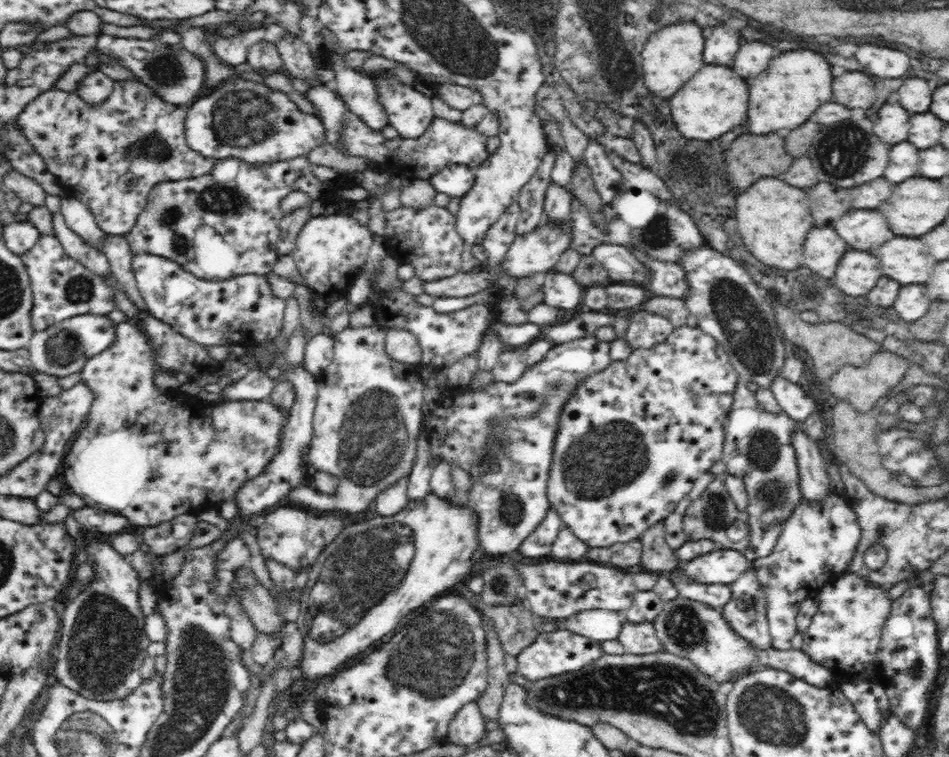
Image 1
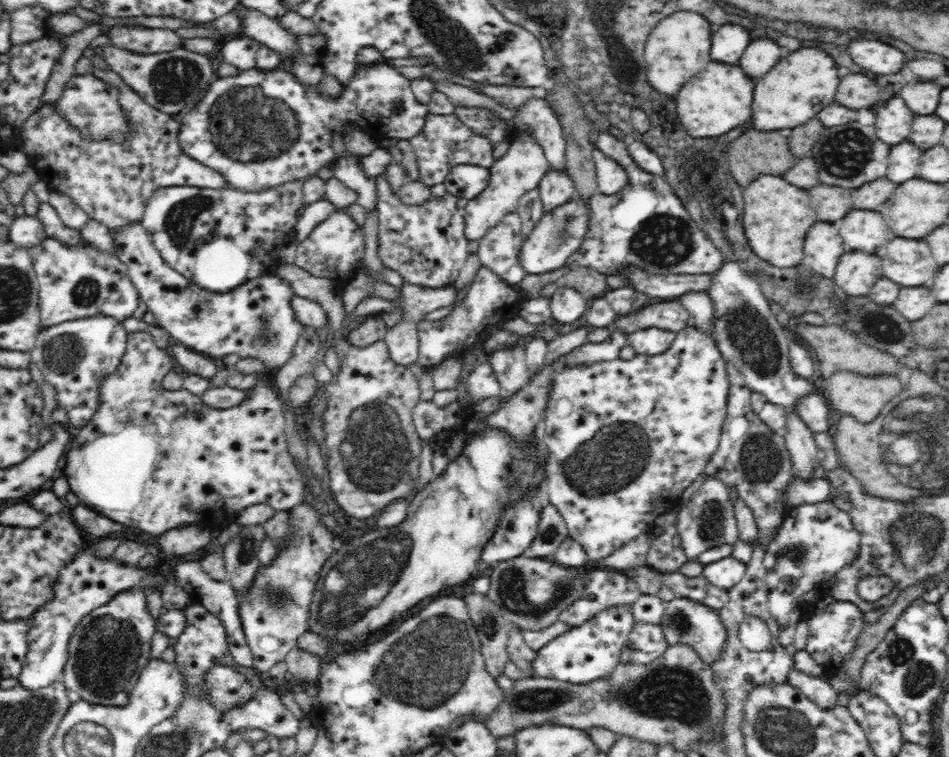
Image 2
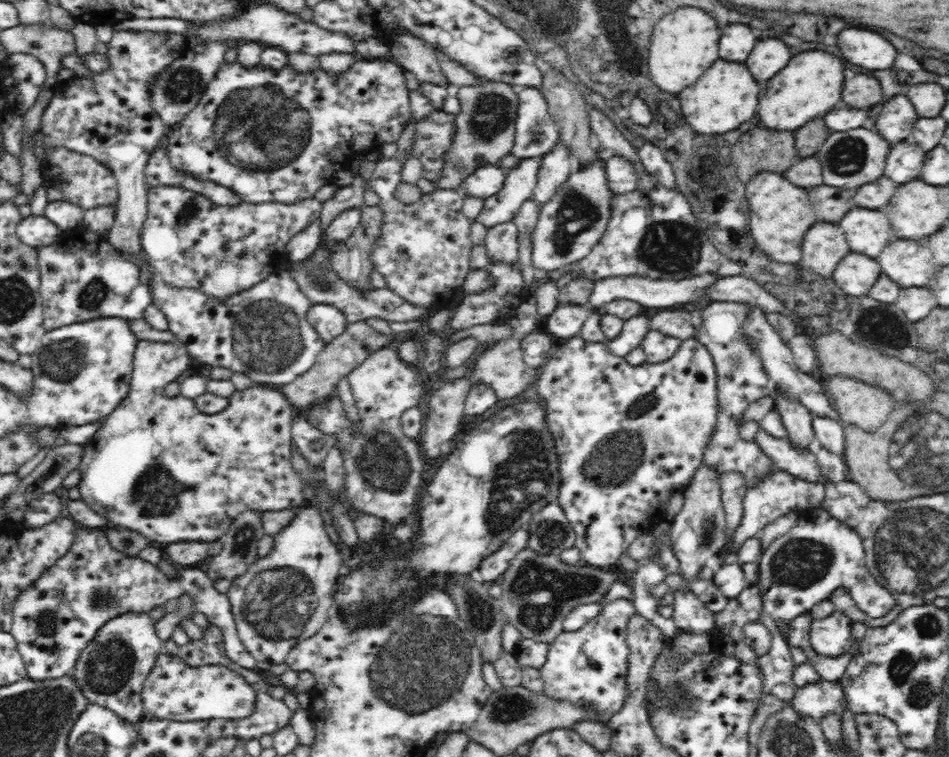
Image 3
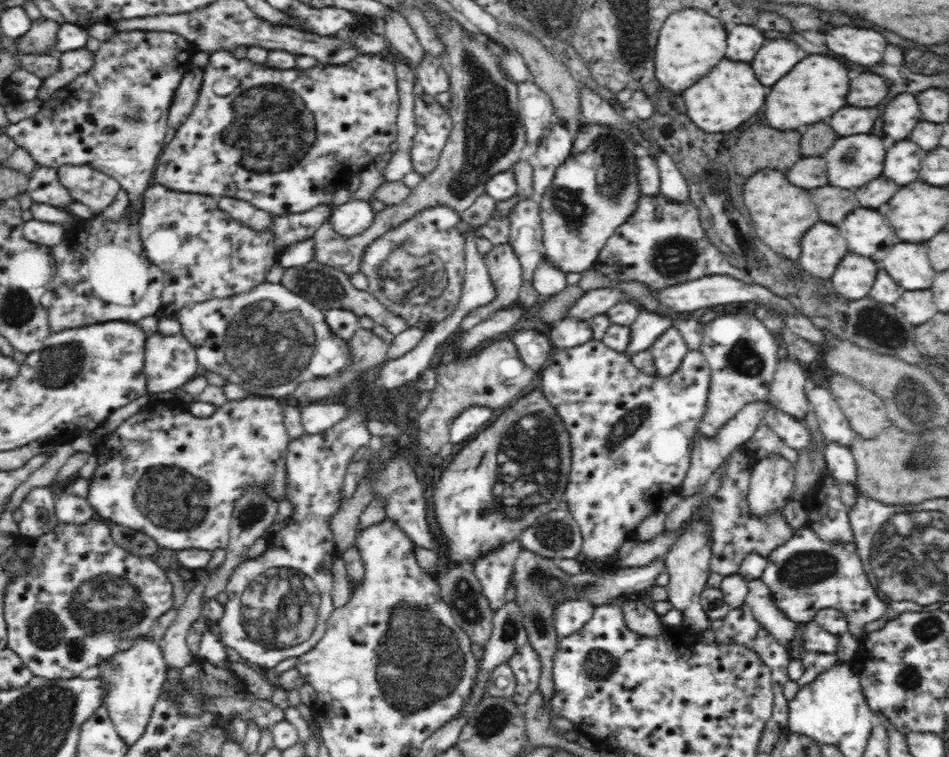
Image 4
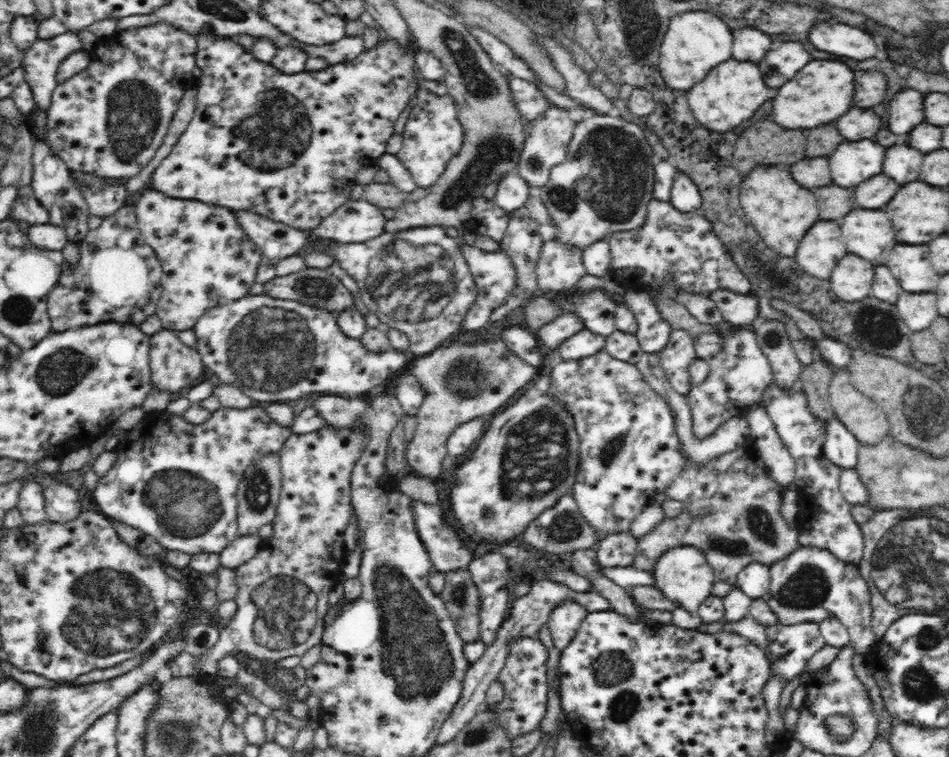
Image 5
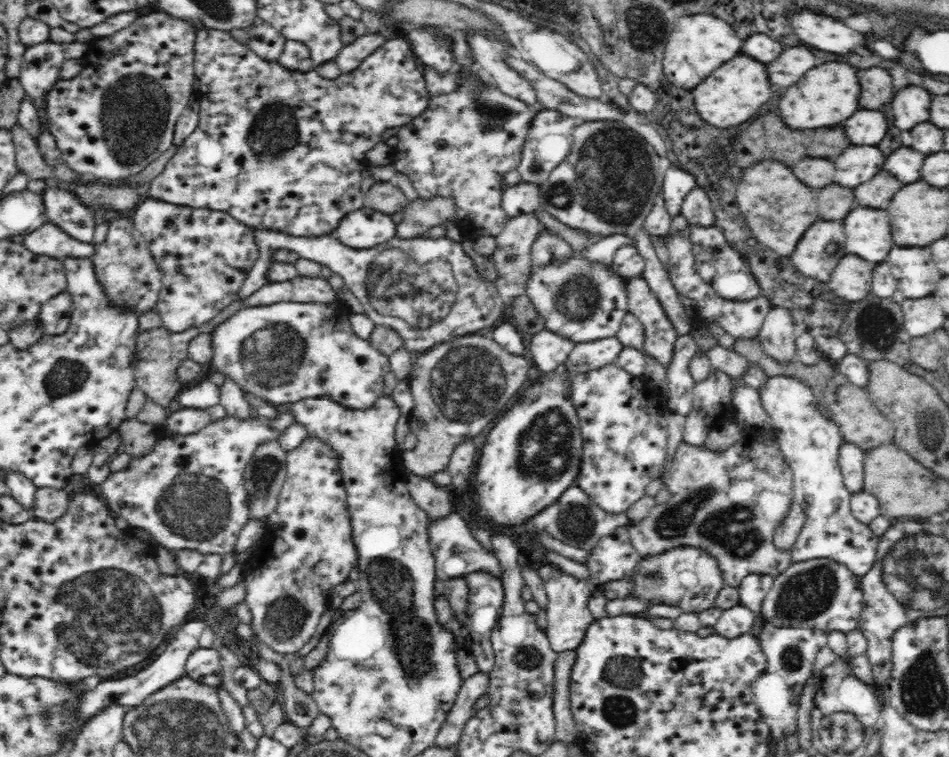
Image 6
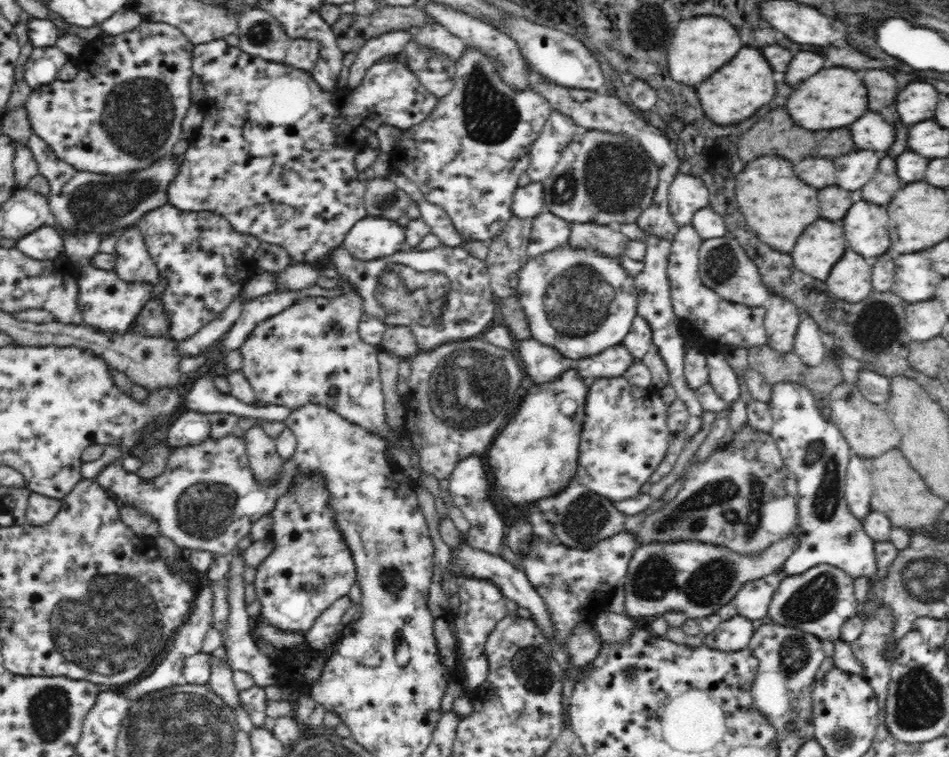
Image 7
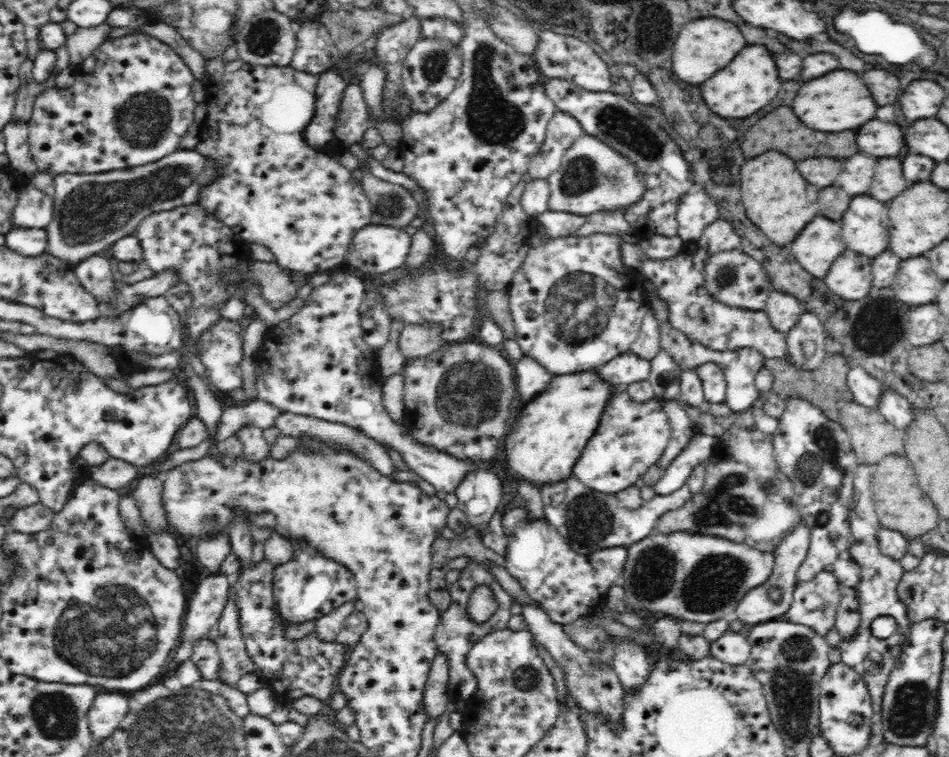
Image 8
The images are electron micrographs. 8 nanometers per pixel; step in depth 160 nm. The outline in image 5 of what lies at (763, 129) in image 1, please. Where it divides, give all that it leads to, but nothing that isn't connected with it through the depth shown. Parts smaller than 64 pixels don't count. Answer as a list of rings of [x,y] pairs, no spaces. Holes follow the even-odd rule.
[[[814,60],[806,64],[796,78],[784,84],[778,90],[778,96],[772,100],[774,110],[772,118],[784,128],[814,128],[832,120],[838,120],[846,114],[852,106],[852,92],[854,92],[854,72],[836,60]]]

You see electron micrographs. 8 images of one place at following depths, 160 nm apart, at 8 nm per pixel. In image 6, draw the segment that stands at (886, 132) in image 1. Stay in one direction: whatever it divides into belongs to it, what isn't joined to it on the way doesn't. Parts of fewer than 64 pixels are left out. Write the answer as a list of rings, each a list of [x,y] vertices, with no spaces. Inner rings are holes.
[[[910,86],[900,90],[892,100],[894,124],[900,130],[912,130],[920,122],[928,122],[930,110],[930,92],[918,86]]]

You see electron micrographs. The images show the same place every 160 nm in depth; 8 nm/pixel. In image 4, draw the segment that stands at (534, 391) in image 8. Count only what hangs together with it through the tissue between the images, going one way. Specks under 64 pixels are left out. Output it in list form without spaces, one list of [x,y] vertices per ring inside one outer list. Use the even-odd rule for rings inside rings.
[[[596,289],[584,293],[584,296],[573,305],[573,308],[566,312],[566,317],[588,321],[596,314],[606,313],[612,306],[621,301],[627,301],[618,289]]]

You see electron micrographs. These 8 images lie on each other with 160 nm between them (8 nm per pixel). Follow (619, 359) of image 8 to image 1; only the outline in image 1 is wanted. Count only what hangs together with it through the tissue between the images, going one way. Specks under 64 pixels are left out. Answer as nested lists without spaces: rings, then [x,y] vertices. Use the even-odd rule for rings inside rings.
[[[550,270],[546,272],[545,282],[541,289],[543,303],[557,310],[579,310],[583,302],[585,289],[573,278],[572,274],[563,274]]]

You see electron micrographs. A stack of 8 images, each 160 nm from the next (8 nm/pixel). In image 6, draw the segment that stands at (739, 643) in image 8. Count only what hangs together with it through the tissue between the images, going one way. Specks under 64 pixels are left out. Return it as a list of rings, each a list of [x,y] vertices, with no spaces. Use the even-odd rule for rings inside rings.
[[[740,604],[722,611],[718,622],[713,626],[712,636],[723,636],[733,639],[752,632],[756,614]]]

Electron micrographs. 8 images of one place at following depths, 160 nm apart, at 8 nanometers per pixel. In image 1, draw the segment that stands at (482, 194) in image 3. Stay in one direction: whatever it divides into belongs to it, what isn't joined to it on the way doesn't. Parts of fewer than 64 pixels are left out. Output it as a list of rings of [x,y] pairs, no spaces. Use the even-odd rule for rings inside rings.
[[[452,164],[431,176],[429,180],[437,192],[450,197],[462,198],[475,183],[476,169],[465,165]]]

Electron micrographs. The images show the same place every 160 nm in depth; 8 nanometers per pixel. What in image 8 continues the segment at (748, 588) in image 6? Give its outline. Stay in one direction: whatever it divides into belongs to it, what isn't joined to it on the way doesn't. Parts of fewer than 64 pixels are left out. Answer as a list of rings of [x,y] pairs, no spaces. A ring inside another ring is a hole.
[[[804,519],[801,520],[799,526],[788,536],[782,539],[782,542],[776,546],[772,553],[775,557],[775,566],[772,574],[766,579],[764,584],[760,584],[756,588],[749,588],[749,591],[742,597],[734,616],[738,616],[738,620],[746,622],[746,624],[760,624],[760,622],[768,622],[774,618],[787,613],[789,606],[793,600],[793,590],[798,584],[797,570],[806,559],[807,550],[811,541],[809,534],[810,528],[805,524]]]

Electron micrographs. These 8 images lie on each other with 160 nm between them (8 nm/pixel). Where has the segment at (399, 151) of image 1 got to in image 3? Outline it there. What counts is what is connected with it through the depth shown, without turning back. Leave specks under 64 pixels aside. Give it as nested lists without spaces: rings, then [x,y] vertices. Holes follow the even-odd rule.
[[[442,110],[431,112],[425,120],[415,124],[414,156],[422,163],[422,176],[428,180],[440,178],[445,166],[445,153],[455,138],[453,114]]]

